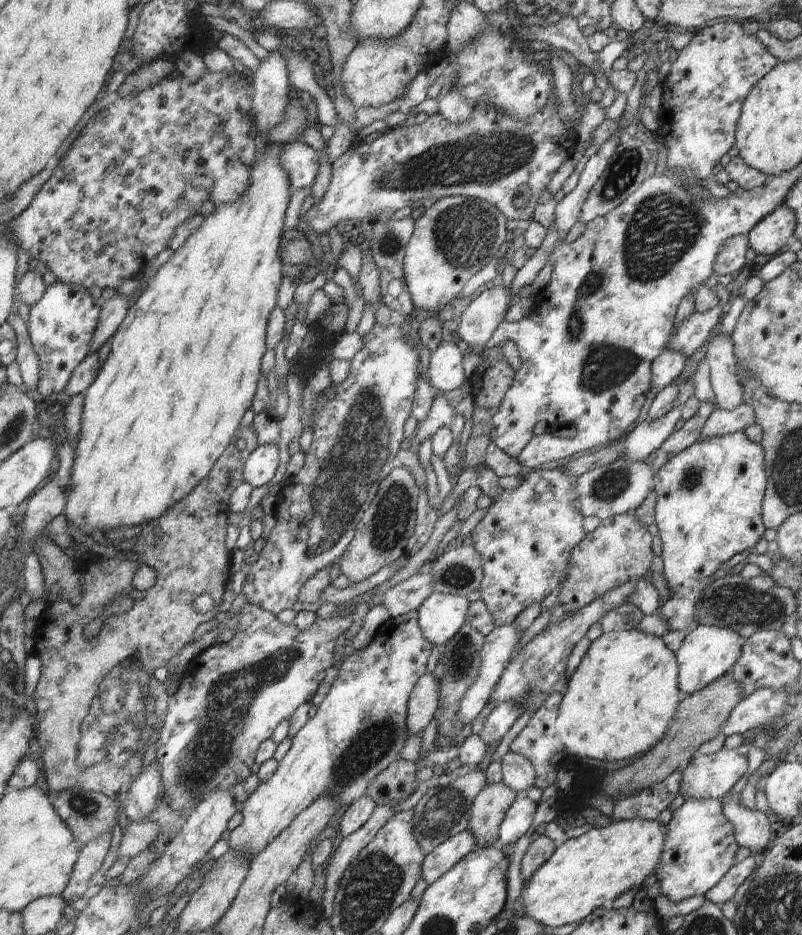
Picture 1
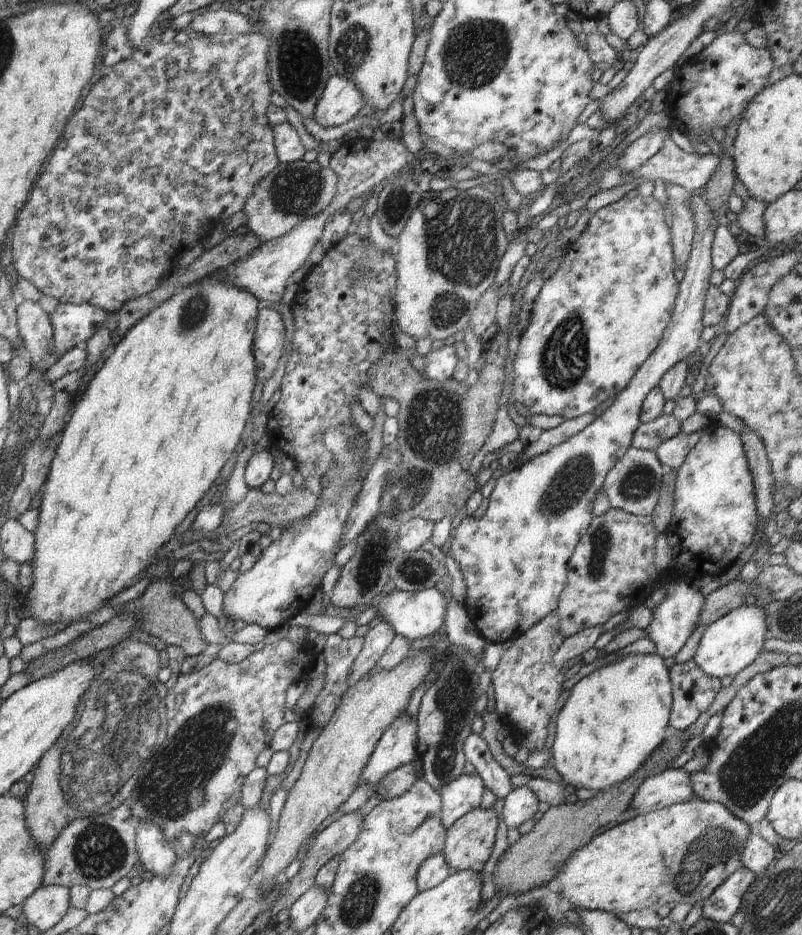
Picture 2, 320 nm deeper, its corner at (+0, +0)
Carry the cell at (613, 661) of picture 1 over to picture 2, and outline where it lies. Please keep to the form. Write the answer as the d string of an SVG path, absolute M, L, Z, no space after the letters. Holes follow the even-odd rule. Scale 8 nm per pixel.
M657 653L626 656L580 679L571 689L556 720L553 767L562 777L562 784L570 785L575 790L586 788L600 792L633 776L664 743L672 700L670 672L664 658Z

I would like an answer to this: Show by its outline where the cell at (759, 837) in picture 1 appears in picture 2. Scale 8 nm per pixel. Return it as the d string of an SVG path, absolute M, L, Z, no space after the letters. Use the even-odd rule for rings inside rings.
M754 829L742 850L742 866L758 876L760 872L764 872L766 868L774 864L780 852Z

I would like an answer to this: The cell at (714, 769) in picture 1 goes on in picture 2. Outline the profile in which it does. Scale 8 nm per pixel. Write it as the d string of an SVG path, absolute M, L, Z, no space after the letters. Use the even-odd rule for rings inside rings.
M678 768L668 769L644 780L644 784L636 790L632 798L630 808L638 816L688 800L700 800L692 792L690 774Z

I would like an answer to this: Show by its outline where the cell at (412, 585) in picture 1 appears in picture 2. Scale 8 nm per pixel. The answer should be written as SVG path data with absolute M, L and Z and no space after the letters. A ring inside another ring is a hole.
M382 620L374 628L368 630L368 634L364 636L364 644L362 651L358 654L358 658L354 660L354 664L347 677L347 683L352 687L356 685L362 677L367 676L376 666L376 662L382 658L382 654L386 652L386 648L395 638L396 634L386 620Z

